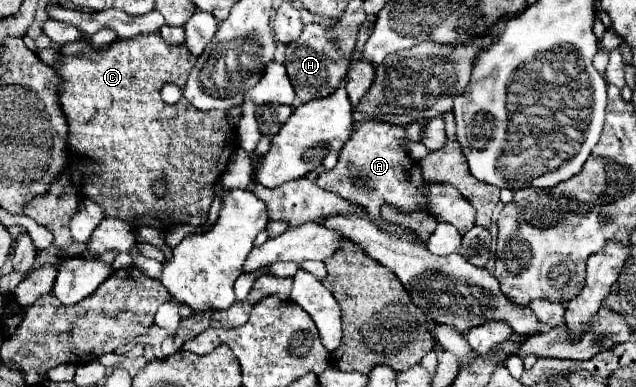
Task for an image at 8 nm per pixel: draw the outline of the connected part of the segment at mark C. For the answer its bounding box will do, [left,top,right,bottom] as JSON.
[52,32,238,230]

